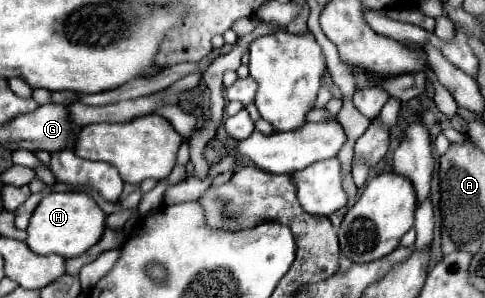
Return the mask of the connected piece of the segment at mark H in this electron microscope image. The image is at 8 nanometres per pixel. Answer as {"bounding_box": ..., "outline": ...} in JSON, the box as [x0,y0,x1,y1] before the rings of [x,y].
{"bounding_box":[27,192,105,258],"outline":[[[51,192],[45,194],[41,204],[35,208],[29,228],[27,228],[27,246],[41,256],[59,254],[63,258],[75,258],[85,254],[95,246],[105,232],[105,212],[97,202],[85,192]]]}

